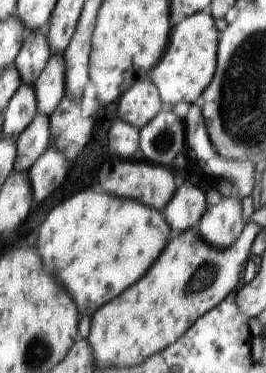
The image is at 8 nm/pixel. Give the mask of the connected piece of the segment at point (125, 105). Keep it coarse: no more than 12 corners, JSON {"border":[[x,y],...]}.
{"border":[[150,79],[120,98],[122,121],[142,129],[164,107]]}

